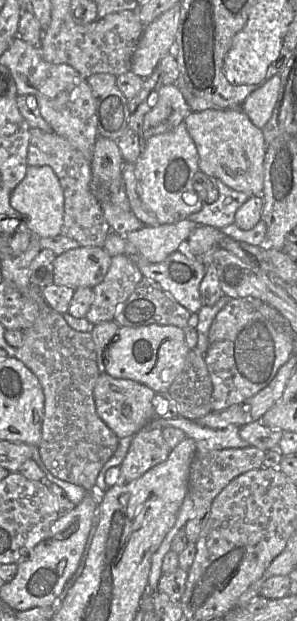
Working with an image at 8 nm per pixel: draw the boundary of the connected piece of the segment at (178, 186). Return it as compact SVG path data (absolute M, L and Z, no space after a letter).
M183 122L143 142L141 154L135 162L135 175L141 201L157 218L159 225L176 223L201 210L203 201L193 189L194 175L200 171L198 163L196 145Z

